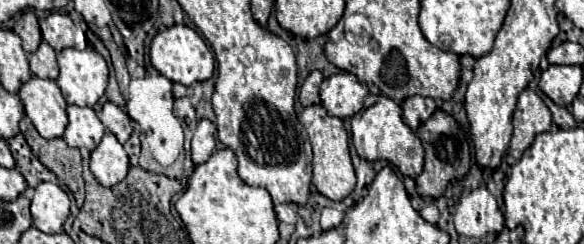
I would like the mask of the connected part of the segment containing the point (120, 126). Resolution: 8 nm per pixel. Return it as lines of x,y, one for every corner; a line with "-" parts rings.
105,103
101,113
99,113
99,119
121,143
125,143
133,133
133,121
115,103

